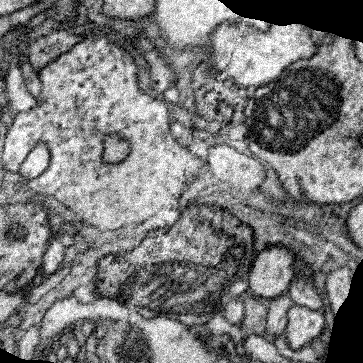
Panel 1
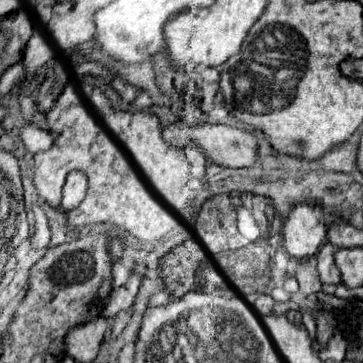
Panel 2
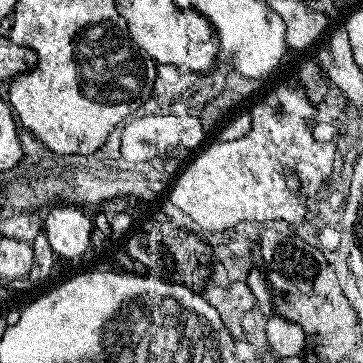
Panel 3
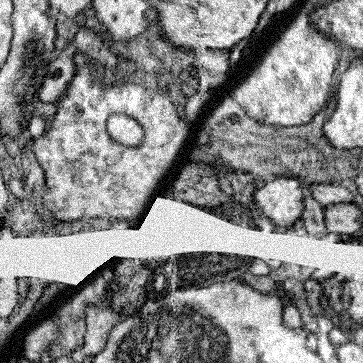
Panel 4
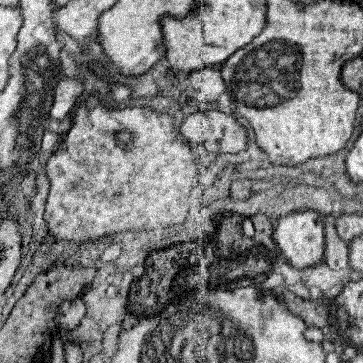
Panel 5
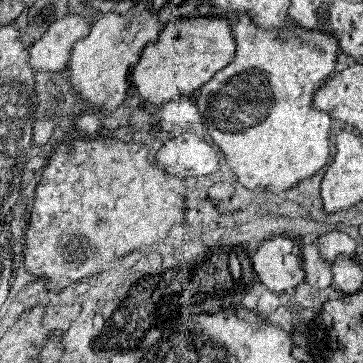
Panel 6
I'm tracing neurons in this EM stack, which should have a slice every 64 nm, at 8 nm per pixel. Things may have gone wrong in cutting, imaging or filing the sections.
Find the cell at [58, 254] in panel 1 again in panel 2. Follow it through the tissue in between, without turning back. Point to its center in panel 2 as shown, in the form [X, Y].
[121, 275]

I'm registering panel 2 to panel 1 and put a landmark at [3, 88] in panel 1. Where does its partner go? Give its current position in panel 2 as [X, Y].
[11, 139]

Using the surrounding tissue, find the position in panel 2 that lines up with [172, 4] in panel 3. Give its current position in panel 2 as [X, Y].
[207, 7]

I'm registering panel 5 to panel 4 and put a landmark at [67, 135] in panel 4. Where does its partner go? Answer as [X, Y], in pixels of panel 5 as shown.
[71, 152]

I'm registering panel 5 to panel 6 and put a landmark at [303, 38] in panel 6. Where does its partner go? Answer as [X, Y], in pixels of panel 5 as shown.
[330, 17]

